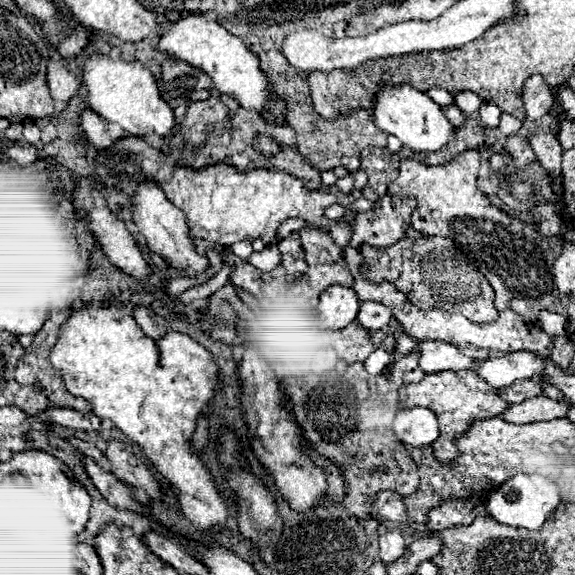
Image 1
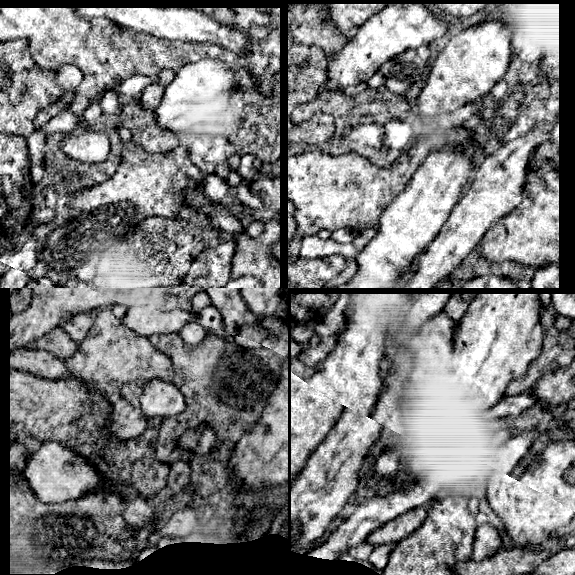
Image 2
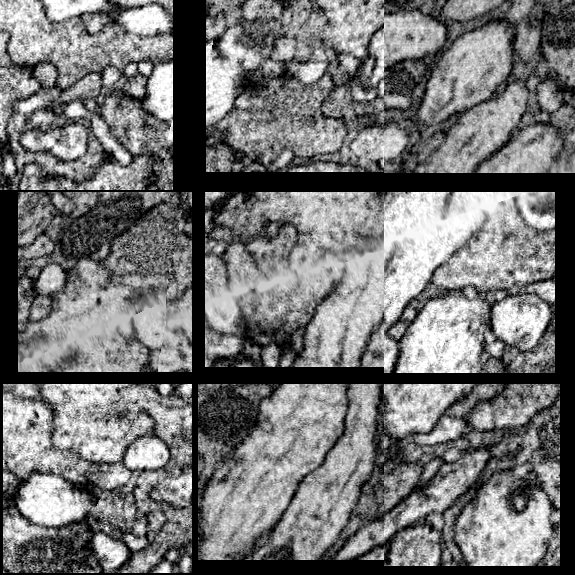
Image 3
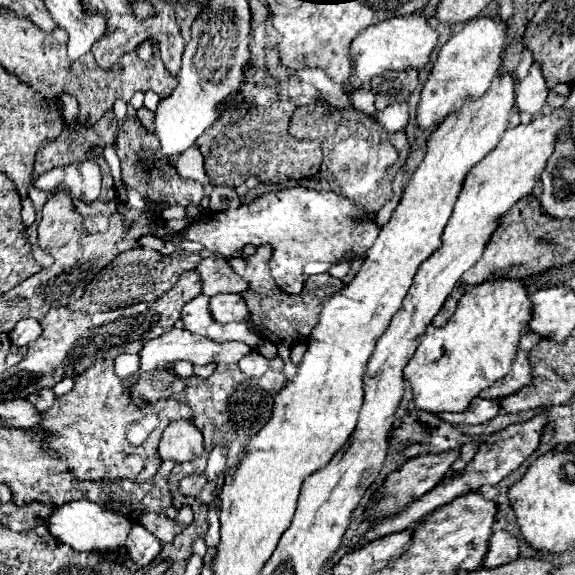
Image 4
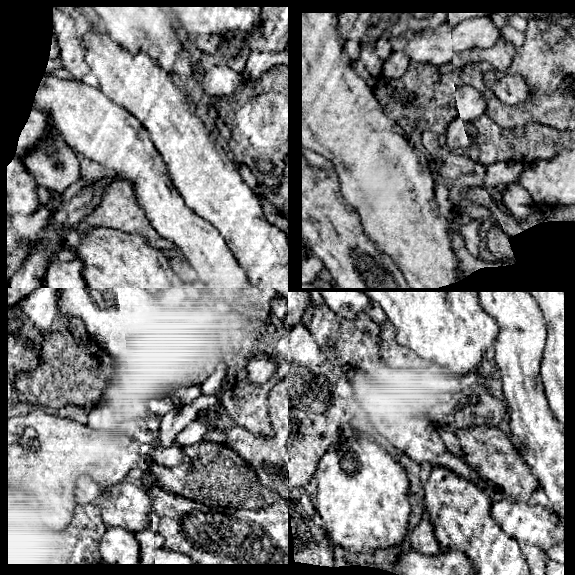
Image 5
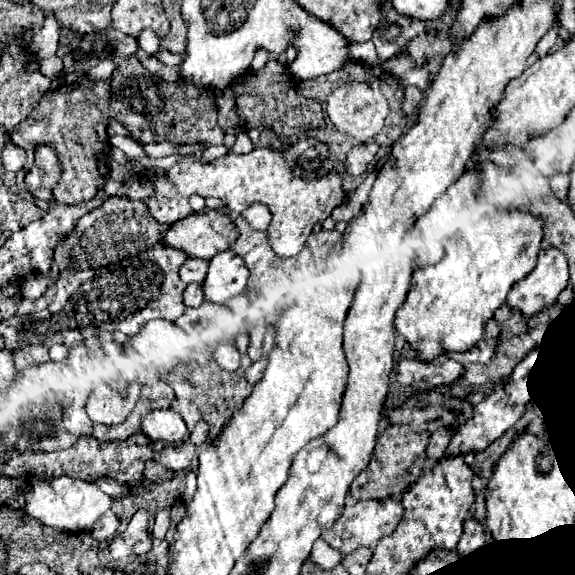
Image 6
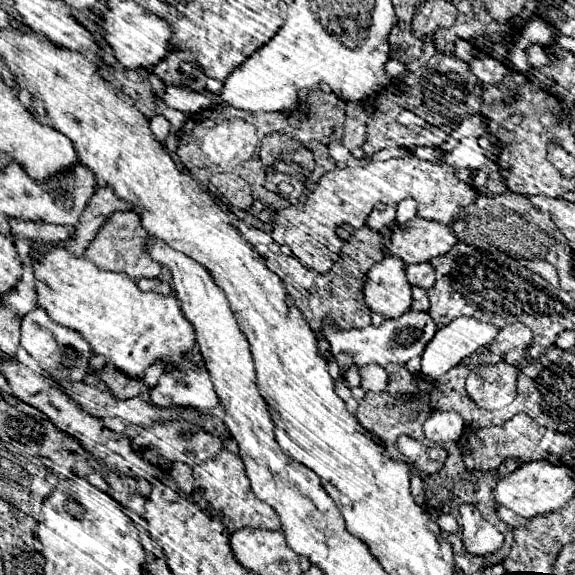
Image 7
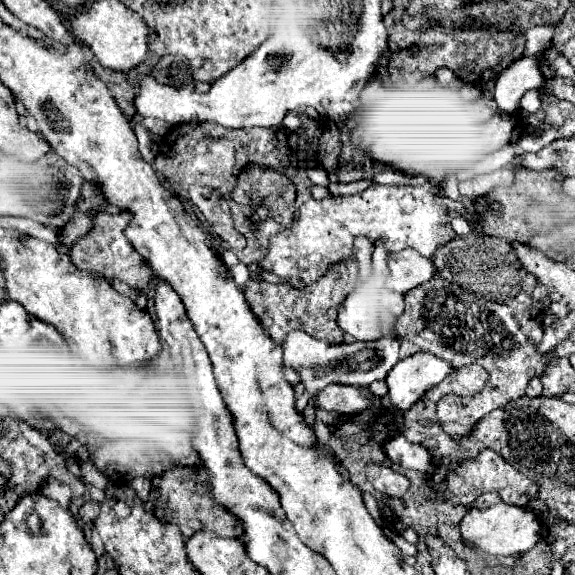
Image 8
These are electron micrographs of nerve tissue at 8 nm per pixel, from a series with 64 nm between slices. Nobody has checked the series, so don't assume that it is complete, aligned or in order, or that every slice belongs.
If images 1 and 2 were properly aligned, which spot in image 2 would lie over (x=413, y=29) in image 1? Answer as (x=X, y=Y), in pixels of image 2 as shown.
(x=180, y=15)

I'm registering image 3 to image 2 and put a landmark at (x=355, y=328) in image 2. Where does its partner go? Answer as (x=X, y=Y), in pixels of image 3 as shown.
(x=326, y=345)

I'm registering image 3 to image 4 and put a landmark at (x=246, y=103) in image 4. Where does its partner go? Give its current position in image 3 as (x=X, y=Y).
(x=285, y=80)

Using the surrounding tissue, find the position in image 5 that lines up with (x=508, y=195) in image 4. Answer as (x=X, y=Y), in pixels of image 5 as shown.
(x=109, y=161)

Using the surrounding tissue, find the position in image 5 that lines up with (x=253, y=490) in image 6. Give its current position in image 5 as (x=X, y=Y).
(x=380, y=204)

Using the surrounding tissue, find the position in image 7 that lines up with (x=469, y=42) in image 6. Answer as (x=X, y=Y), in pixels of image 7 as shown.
(x=109, y=93)

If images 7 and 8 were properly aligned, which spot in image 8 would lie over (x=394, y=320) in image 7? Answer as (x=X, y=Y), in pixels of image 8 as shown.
(x=363, y=342)

